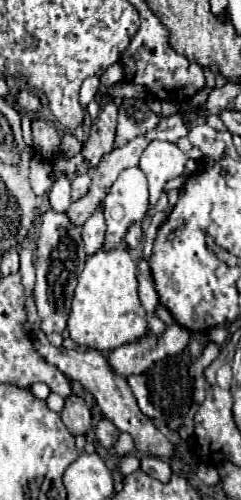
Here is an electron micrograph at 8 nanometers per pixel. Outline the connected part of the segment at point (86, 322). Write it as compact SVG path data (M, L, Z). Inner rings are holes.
M121 246L109 252L99 250L87 258L85 270L79 274L67 328L73 342L99 352L111 352L123 344L143 338L149 332L147 314L137 294L137 262L131 258L127 248Z

